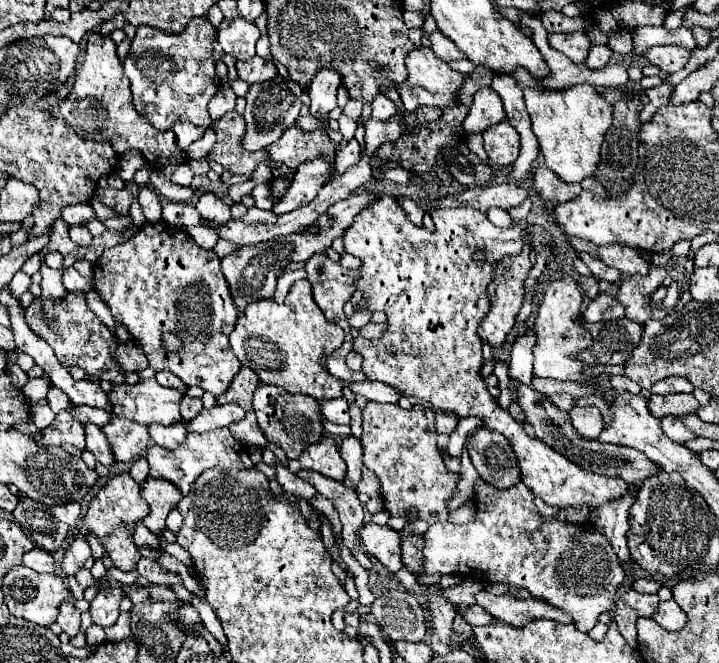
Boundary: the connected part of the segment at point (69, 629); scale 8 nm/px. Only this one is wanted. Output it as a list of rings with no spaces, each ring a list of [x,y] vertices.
[[[62,602],[56,622],[68,636],[76,636],[80,632],[80,610],[72,602]]]

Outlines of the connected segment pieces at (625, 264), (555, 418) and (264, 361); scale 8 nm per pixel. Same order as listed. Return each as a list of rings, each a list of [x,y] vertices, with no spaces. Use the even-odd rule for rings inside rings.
[[[566,238],[568,244],[576,252],[588,252],[590,256],[606,262],[608,266],[620,270],[622,274],[648,274],[650,262],[646,262],[638,250],[624,246],[624,244],[612,244],[612,246],[596,246],[592,242],[584,242],[582,238]]]
[[[518,384],[514,388],[514,396],[520,402],[520,406],[522,406],[524,414],[526,414],[526,420],[534,426],[536,436],[544,444],[548,444],[550,448],[554,448],[556,452],[560,452],[562,456],[572,460],[574,464],[582,466],[584,470],[598,472],[598,474],[608,474],[608,476],[618,476],[628,484],[636,484],[636,482],[640,484],[648,476],[658,474],[658,466],[652,464],[648,458],[644,458],[644,454],[640,454],[640,450],[632,450],[628,446],[616,446],[616,444],[614,446],[612,444],[600,444],[598,440],[586,440],[586,438],[578,436],[574,432],[574,428],[572,428],[570,420],[568,420],[568,412],[562,412],[556,406],[552,406],[540,392],[532,390],[530,386]]]
[[[298,280],[288,292],[284,304],[258,300],[238,318],[234,332],[230,334],[230,346],[236,358],[252,368],[264,384],[282,386],[288,394],[308,394],[316,400],[340,398],[344,382],[330,376],[322,364],[322,356],[330,356],[344,342],[344,330],[324,318],[312,298],[308,280]]]

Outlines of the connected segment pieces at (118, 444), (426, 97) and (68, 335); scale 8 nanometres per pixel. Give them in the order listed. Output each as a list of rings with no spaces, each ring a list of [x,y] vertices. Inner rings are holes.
[[[116,416],[112,418],[112,422],[108,422],[108,426],[104,426],[104,432],[112,450],[116,450],[118,462],[134,460],[150,444],[148,426],[140,426],[138,422],[128,422]]]
[[[430,48],[412,50],[406,58],[406,68],[408,68],[408,80],[404,84],[398,84],[398,92],[406,110],[414,112],[418,106],[440,106],[440,108],[456,106],[458,94],[466,76],[460,72],[454,72]]]
[[[72,292],[64,300],[42,300],[34,298],[30,306],[24,308],[24,318],[42,340],[50,344],[60,364],[70,370],[72,366],[82,368],[90,376],[104,378],[112,384],[122,384],[128,372],[140,372],[148,366],[144,350],[138,342],[122,342],[116,334],[100,322],[100,318],[88,308],[84,292]]]

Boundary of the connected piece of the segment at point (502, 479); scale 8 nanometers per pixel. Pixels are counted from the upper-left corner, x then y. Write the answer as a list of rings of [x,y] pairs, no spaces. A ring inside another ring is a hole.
[[[478,428],[478,432],[470,438],[466,450],[484,482],[496,488],[510,488],[520,482],[516,456],[510,448],[510,442],[502,434]]]

